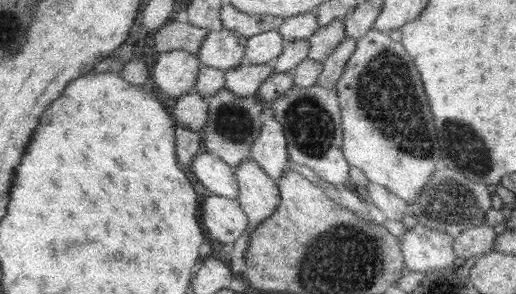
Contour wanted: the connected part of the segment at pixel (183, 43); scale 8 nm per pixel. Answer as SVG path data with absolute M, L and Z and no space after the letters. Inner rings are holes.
M173 18L160 32L154 34L154 37L157 50L161 53L186 50L200 55L202 45L210 33L209 28L202 28L190 22L179 22Z

